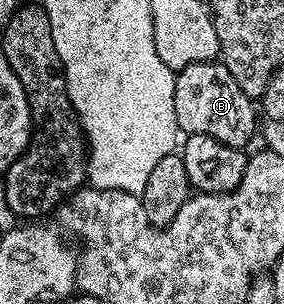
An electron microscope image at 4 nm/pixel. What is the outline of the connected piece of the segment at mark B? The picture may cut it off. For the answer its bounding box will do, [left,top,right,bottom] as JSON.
[172,61,260,148]

